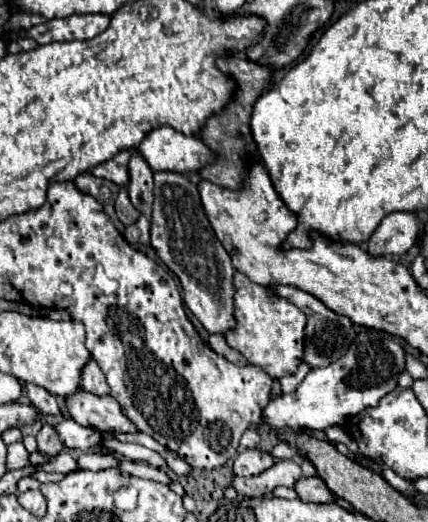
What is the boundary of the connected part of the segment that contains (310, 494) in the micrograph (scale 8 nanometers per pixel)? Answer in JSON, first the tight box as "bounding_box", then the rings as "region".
{"bounding_box":[294,476,332,504],"region":[[[318,476],[298,480],[298,484],[294,484],[294,490],[298,498],[302,498],[304,502],[316,502],[316,504],[332,502],[332,492],[324,484],[324,480],[320,480]]]}

